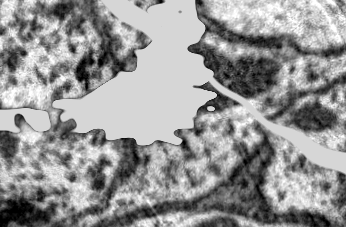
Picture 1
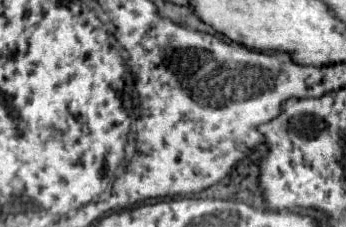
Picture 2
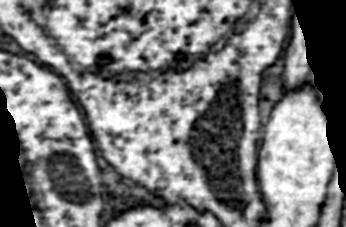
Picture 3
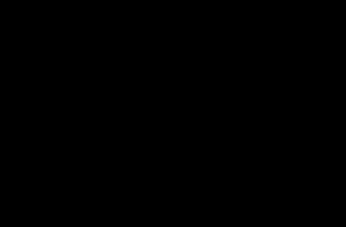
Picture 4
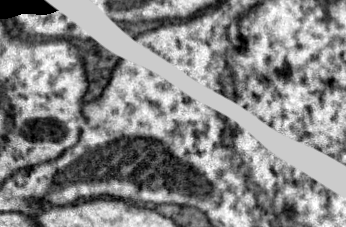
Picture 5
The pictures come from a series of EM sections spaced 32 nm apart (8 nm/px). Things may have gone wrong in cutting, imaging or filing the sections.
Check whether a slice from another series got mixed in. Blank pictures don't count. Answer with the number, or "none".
none

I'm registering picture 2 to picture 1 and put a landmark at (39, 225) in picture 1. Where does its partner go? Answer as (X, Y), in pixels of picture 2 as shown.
(39, 219)

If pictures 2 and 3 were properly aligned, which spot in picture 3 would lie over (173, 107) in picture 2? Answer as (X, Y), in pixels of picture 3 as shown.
(179, 112)

